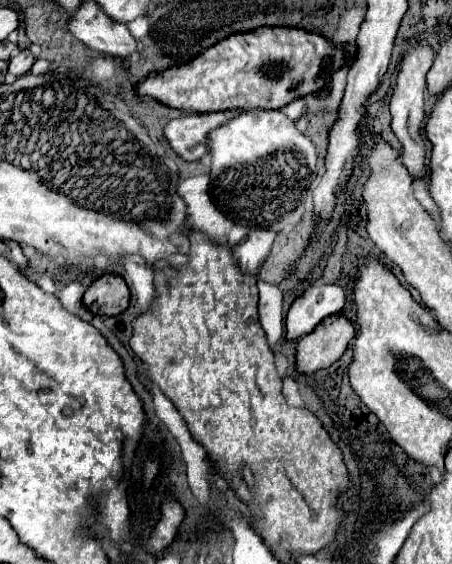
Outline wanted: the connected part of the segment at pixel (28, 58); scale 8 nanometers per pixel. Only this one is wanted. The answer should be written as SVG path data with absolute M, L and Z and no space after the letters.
M25 48L25 50L19 50L13 54L13 58L9 60L9 74L13 76L21 76L21 74L27 74L31 70L35 62L35 56Z

